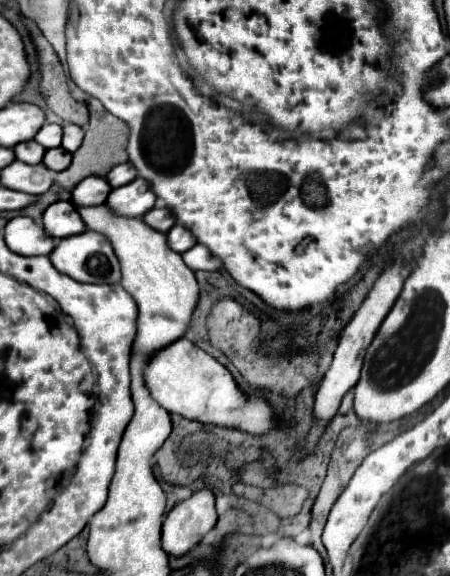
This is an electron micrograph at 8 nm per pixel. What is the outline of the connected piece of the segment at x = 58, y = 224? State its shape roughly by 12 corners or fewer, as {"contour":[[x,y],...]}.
{"contour":[[57,201],[43,213],[43,227],[57,239],[85,231],[71,201]]}

